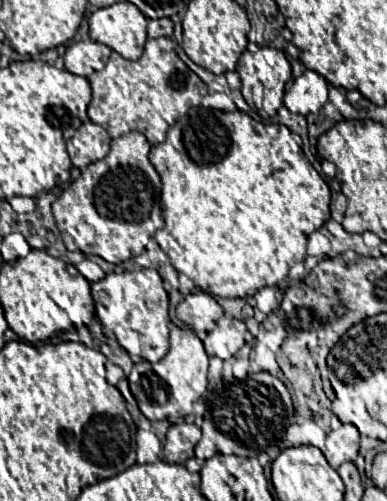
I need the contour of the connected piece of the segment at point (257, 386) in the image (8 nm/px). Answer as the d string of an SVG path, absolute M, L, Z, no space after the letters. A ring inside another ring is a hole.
M252 373L246 379L222 379L216 391L208 395L208 407L202 423L202 439L196 445L196 459L202 463L216 453L230 453L240 457L258 457L262 451L278 445L284 439L286 429L294 423L294 407L286 385L270 373Z

